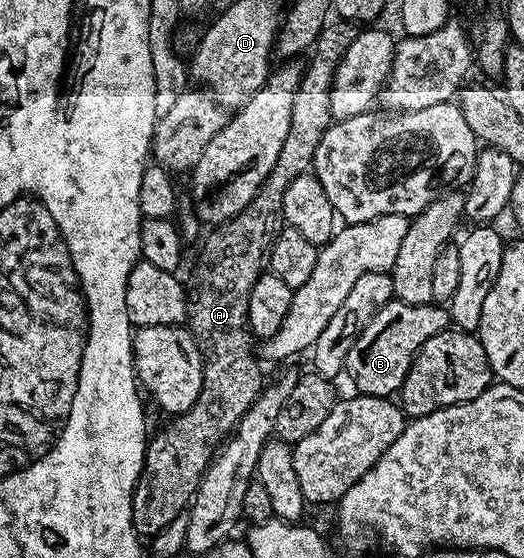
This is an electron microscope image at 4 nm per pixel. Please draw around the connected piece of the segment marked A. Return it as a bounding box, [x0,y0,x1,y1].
[132,19,359,539]

